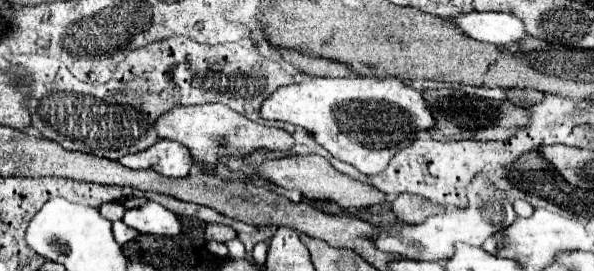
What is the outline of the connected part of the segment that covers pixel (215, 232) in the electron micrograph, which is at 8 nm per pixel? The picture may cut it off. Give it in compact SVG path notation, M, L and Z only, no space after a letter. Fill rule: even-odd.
M211 223L205 227L205 241L219 241L219 243L225 243L229 239L235 239L237 233L229 227L229 225L217 225L217 223Z

